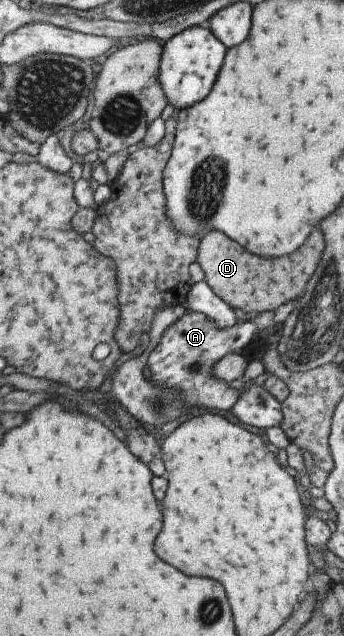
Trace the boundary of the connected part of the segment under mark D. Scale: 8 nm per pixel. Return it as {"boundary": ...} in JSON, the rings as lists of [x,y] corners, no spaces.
{"boundary":[[[313,229],[301,249],[295,249],[283,257],[266,258],[247,251],[229,241],[219,231],[207,230],[200,237],[196,249],[196,262],[204,273],[204,280],[210,285],[213,293],[229,307],[239,308],[245,313],[257,315],[261,311],[272,311],[304,292],[304,287],[313,275],[317,262],[323,251],[323,237],[319,229]]]}

